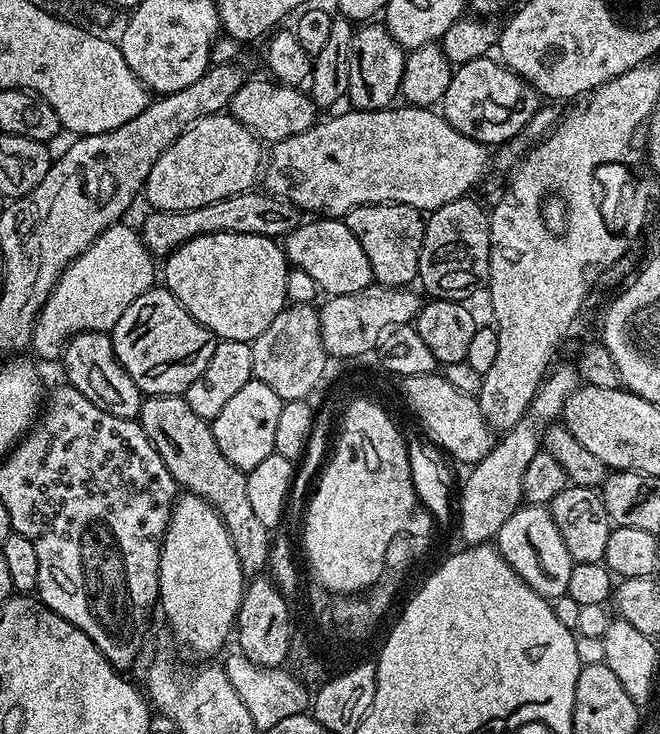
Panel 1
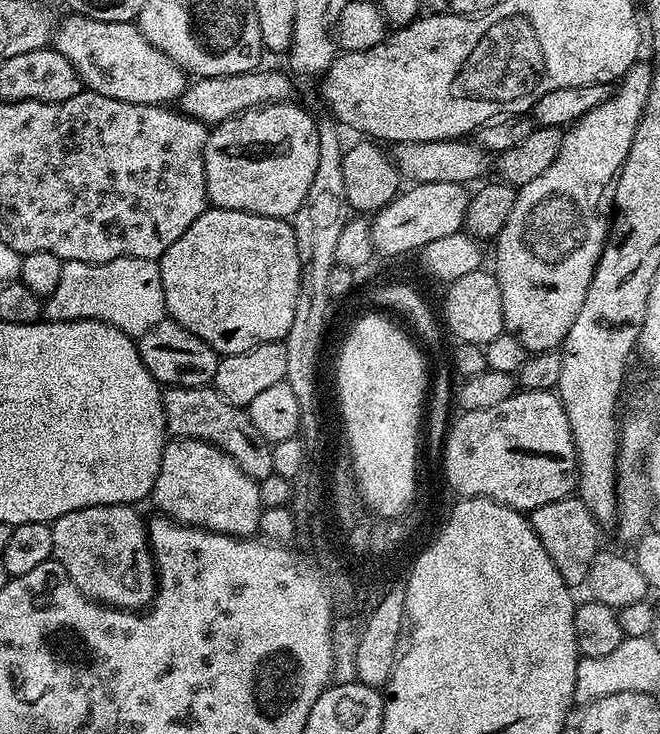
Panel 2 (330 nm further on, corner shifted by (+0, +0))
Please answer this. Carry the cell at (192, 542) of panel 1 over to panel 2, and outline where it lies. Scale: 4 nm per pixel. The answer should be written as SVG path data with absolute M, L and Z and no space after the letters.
M172 438L164 445L162 466L158 478L152 487L151 503L156 503L161 513L177 524L189 524L191 528L205 528L208 532L221 532L227 536L252 538L257 535L260 526L260 485L252 480L222 450L204 440L186 440Z

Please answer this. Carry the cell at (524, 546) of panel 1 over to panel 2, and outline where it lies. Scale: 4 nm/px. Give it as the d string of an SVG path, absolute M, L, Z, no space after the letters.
M565 498L558 502L546 502L546 506L538 506L530 513L530 523L538 534L542 546L546 546L546 554L550 554L550 562L562 574L564 583L569 586L583 585L590 574L590 562L594 562L597 552L601 551L601 525L597 523L590 510L579 498Z

